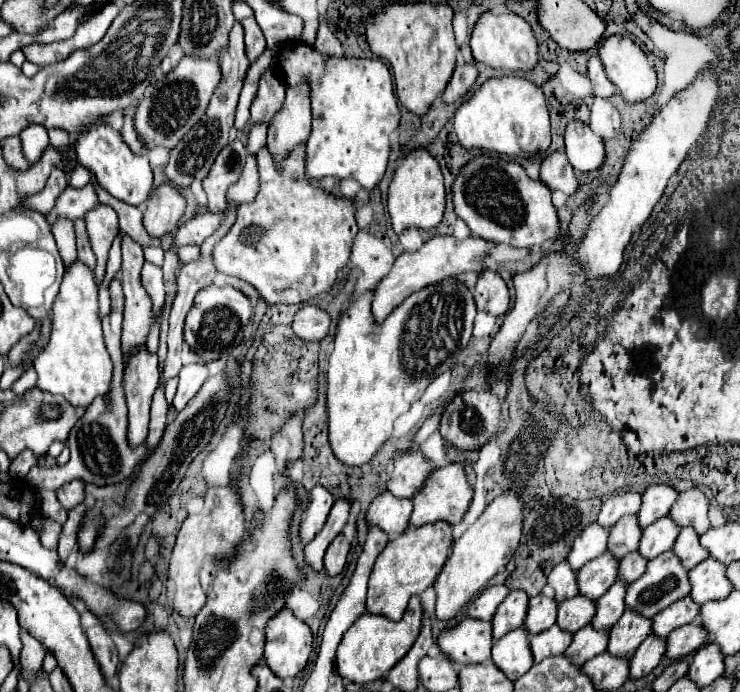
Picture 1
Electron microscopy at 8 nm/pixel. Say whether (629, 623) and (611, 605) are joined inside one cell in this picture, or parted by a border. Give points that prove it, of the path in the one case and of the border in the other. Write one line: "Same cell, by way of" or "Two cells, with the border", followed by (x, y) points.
Two cells, with the border (609, 631), (612, 629), (612, 626), (614, 626), (614, 624), (618, 622), (618, 620), (622, 617), (622, 614), (624, 614), (624, 612), (627, 609)

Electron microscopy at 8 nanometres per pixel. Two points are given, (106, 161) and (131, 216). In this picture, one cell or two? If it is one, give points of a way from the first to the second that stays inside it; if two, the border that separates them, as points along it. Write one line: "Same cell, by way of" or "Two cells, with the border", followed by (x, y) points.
Two cells, with the border (92, 176), (95, 176), (100, 186), (107, 190), (114, 198), (126, 202), (126, 204), (142, 208)

